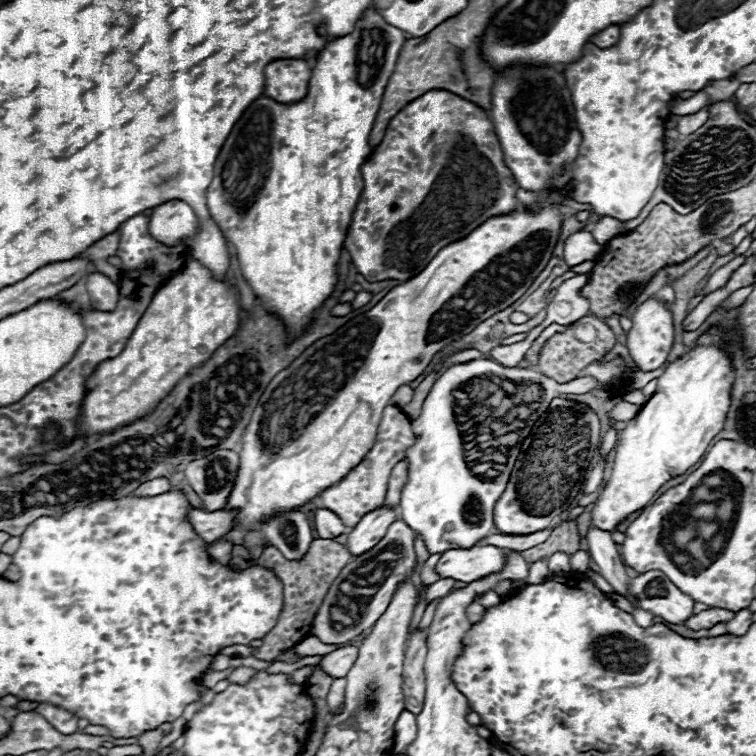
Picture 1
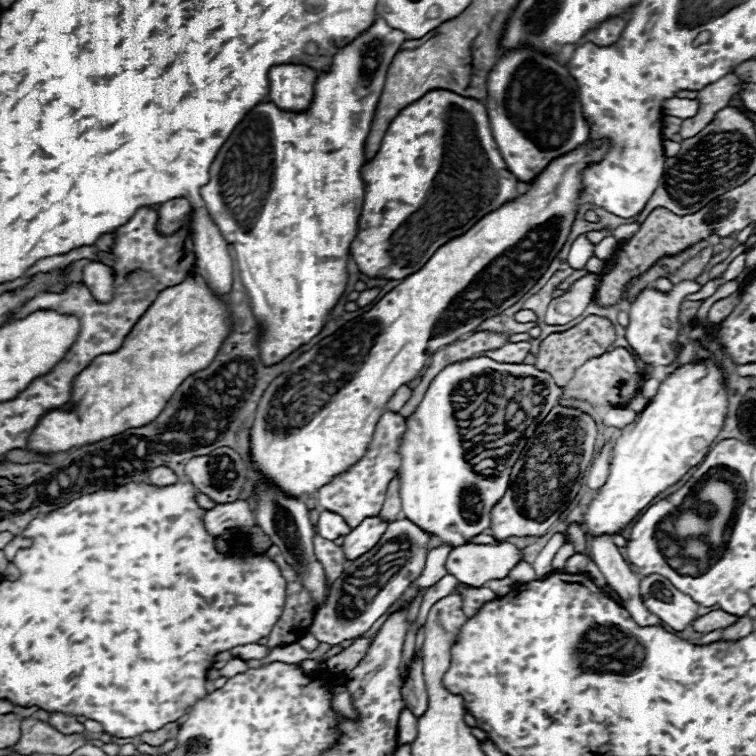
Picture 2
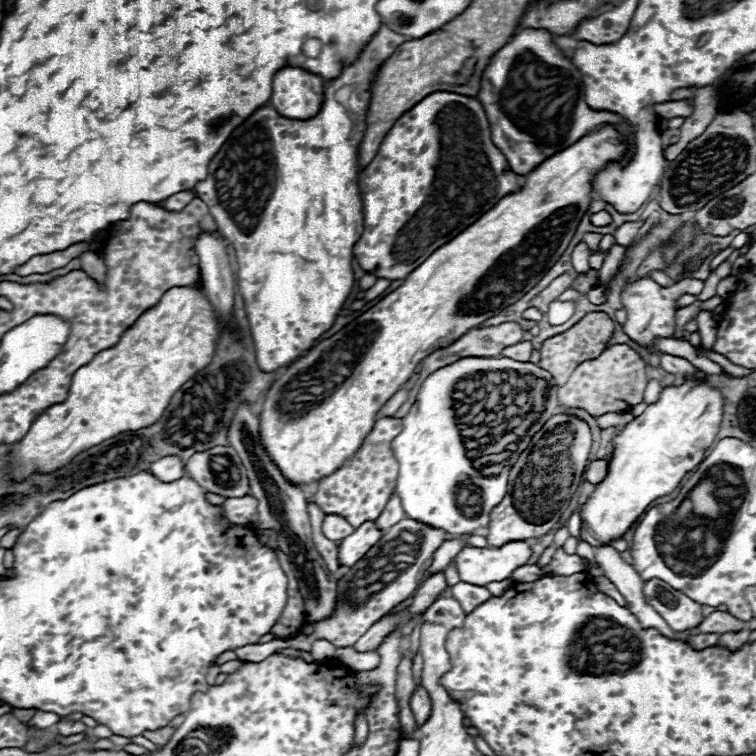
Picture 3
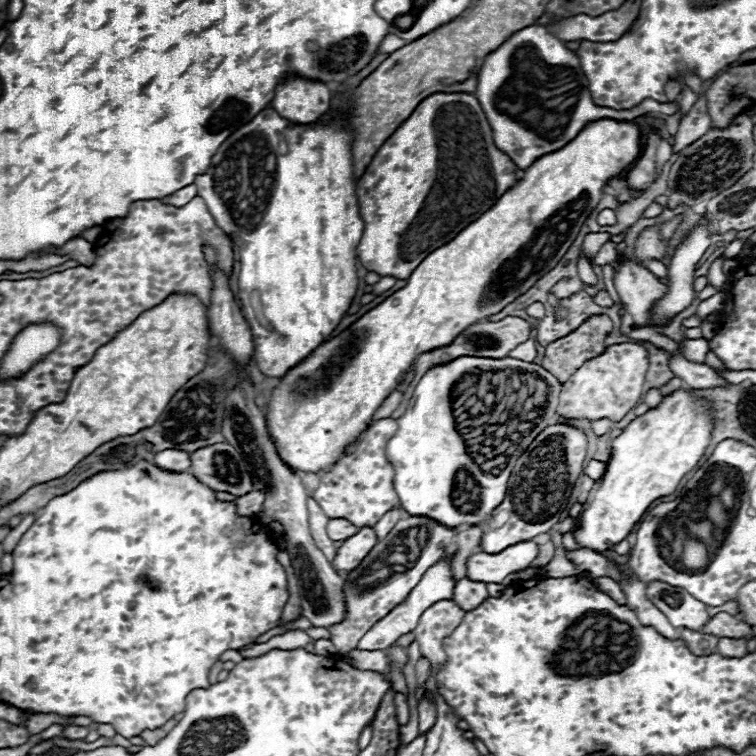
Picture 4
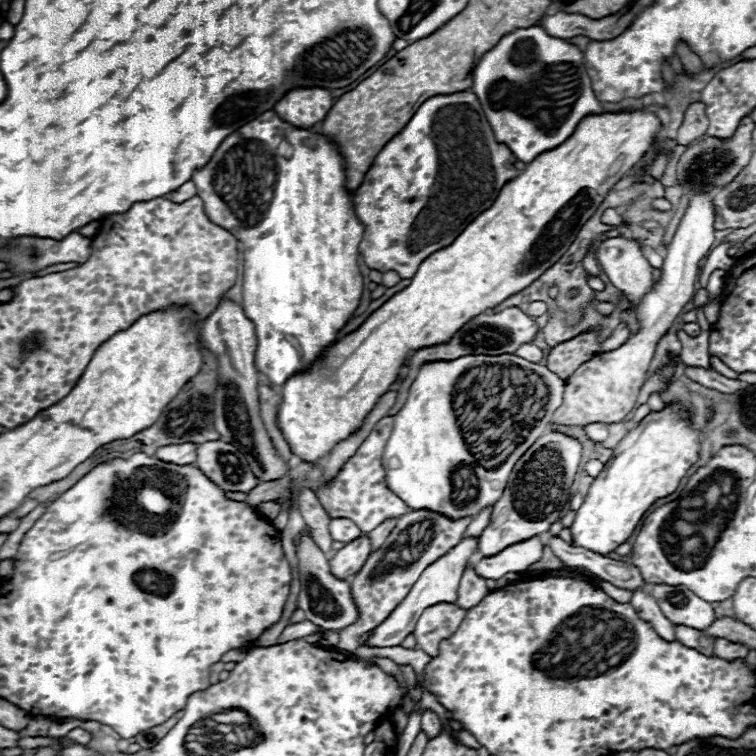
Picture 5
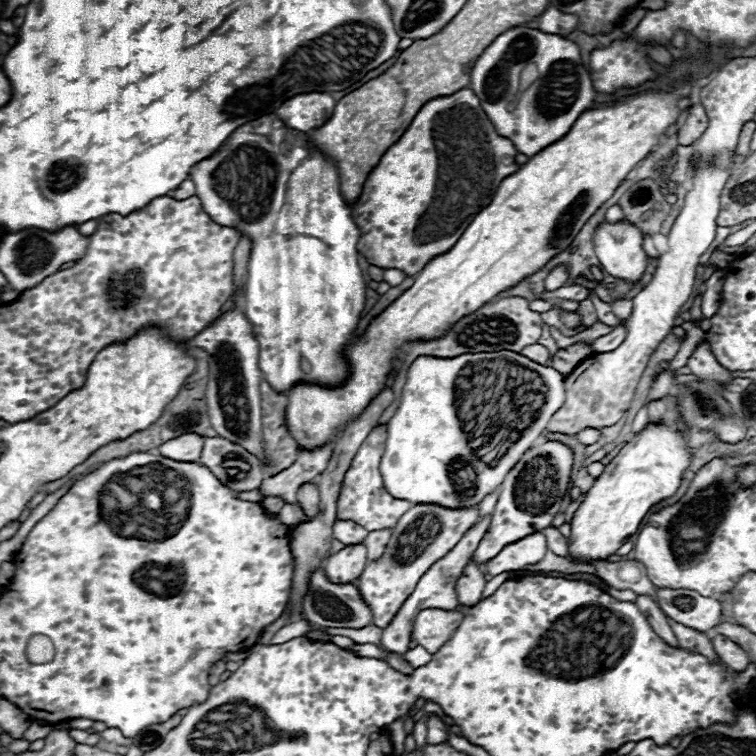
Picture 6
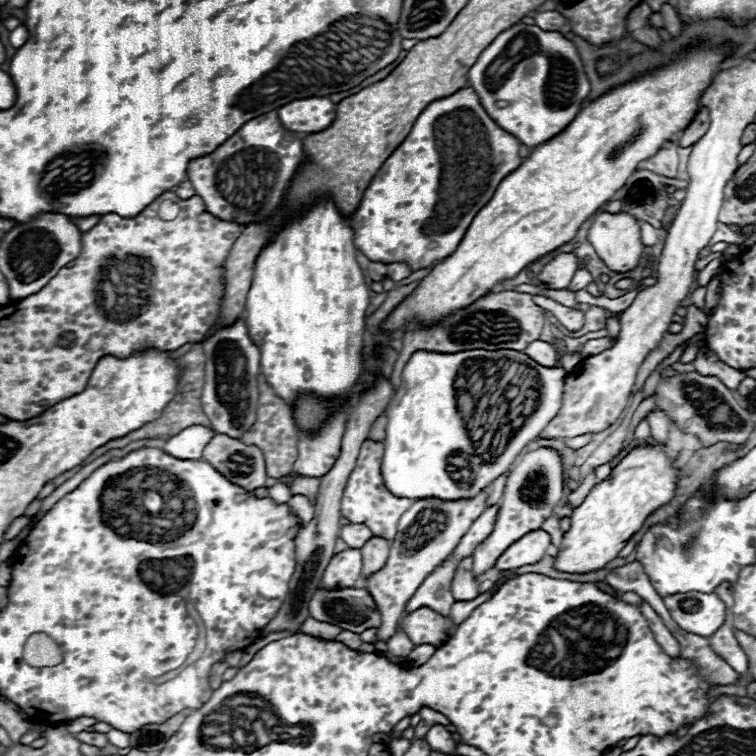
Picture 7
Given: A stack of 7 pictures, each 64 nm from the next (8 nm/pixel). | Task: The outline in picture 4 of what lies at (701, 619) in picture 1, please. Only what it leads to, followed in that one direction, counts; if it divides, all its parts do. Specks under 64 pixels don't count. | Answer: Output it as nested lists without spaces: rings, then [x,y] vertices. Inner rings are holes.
[[[726,612],[712,616],[710,622],[700,632],[708,632],[708,634],[714,634],[718,638],[746,638],[746,640],[750,640],[754,636],[752,626],[748,626],[740,618],[730,616]]]

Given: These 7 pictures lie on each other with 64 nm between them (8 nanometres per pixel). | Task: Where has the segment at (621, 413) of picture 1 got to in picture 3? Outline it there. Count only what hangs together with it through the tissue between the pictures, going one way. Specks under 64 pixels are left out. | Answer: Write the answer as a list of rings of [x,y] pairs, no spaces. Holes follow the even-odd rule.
[[[604,414],[596,422],[598,422],[598,428],[604,430],[604,428],[610,428],[610,426],[624,426],[632,418],[634,418],[632,414]]]

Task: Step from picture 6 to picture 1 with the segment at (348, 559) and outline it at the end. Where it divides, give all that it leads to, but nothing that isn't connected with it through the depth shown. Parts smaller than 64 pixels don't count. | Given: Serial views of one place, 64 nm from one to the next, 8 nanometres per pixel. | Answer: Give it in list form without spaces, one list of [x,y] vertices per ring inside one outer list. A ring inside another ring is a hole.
[[[384,506],[366,514],[360,520],[360,524],[356,524],[356,528],[352,528],[352,532],[348,534],[348,540],[346,540],[348,552],[352,556],[360,556],[370,548],[374,548],[386,534],[388,526],[396,520],[396,516],[398,516],[396,510],[388,510]]]

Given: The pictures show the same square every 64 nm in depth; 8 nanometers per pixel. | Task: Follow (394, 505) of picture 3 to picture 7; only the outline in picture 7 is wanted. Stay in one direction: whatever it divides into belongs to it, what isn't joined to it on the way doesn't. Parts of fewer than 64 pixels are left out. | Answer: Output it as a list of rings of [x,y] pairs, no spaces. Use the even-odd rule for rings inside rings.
[[[374,536],[368,544],[364,544],[364,548],[360,552],[362,552],[362,572],[360,572],[360,576],[368,578],[370,574],[378,572],[386,564],[388,552],[390,552],[390,542],[380,538],[380,536]]]

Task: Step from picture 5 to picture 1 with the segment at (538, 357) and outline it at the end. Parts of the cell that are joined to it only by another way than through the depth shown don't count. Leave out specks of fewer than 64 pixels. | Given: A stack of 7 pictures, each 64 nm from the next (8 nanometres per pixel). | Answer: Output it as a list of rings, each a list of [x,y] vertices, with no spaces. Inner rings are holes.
[[[522,340],[522,342],[516,342],[516,344],[510,344],[510,346],[496,346],[490,350],[490,356],[498,362],[498,364],[504,364],[504,366],[518,366],[520,360],[524,358],[524,354],[528,352],[530,348],[530,340]]]

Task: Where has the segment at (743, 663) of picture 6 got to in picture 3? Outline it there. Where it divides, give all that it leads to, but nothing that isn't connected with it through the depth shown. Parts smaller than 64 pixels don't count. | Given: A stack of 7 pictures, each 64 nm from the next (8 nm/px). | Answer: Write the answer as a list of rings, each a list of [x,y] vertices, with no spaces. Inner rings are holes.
[[[742,630],[742,632],[734,632],[734,634],[722,634],[718,644],[722,648],[728,648],[730,652],[736,652],[738,648],[742,648],[742,644],[746,644],[748,636],[750,636],[750,630]]]

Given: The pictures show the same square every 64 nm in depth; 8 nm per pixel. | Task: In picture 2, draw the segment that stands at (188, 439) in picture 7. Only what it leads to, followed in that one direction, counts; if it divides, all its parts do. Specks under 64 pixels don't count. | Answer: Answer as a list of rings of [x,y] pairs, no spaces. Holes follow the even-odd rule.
[[[160,466],[160,468],[154,468],[150,472],[150,482],[156,484],[156,486],[170,486],[174,484],[178,478],[174,474],[174,470],[170,470],[168,466]]]

